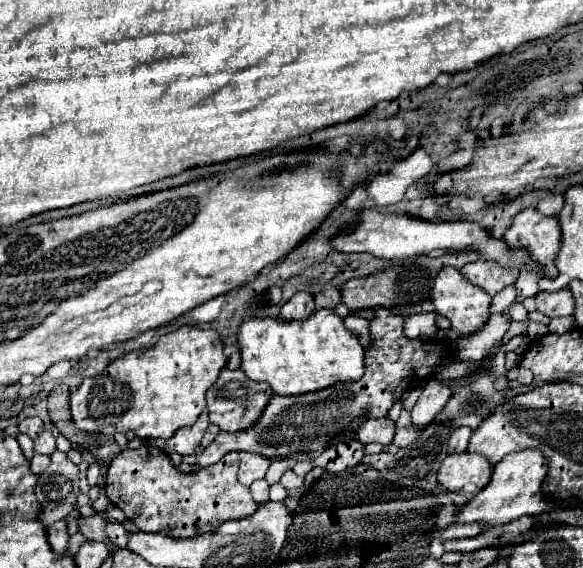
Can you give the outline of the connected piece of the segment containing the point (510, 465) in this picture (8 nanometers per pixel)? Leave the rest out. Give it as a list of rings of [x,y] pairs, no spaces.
[[[524,449],[518,453],[506,455],[494,467],[490,483],[454,513],[454,519],[456,519],[454,523],[462,523],[462,525],[480,523],[482,531],[488,531],[492,527],[512,523],[524,515],[534,517],[543,512],[551,511],[554,506],[545,506],[545,504],[543,506],[542,500],[540,500],[543,498],[536,497],[536,494],[540,493],[544,477],[546,477],[546,459],[538,449]]]

